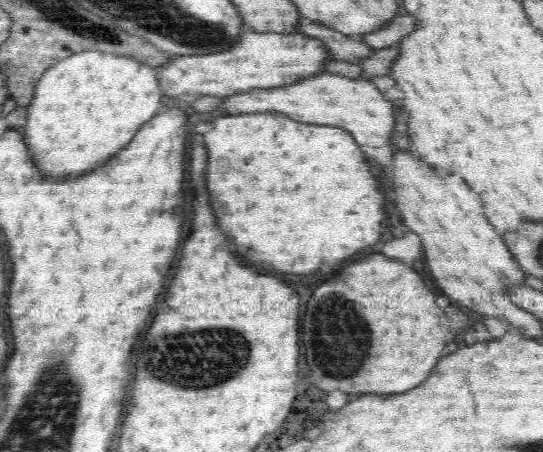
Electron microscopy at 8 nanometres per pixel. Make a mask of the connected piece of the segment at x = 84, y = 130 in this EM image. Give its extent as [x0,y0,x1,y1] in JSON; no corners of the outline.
[22,51,162,177]

